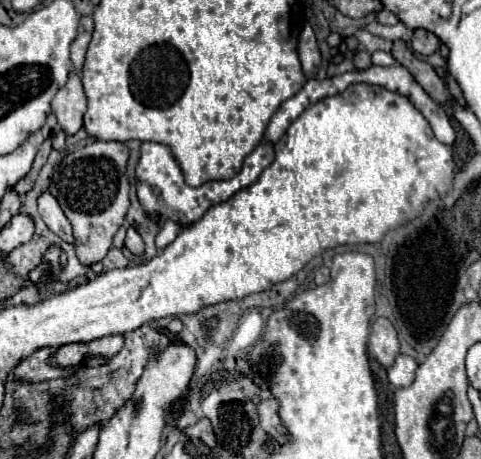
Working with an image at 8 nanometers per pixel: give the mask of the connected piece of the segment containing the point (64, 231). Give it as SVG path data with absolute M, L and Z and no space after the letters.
M43 190L37 198L37 208L39 208L39 214L41 218L45 220L45 224L55 232L59 234L63 240L67 242L73 242L73 234L71 234L71 224L69 220L65 218L57 198L49 192L49 190Z

